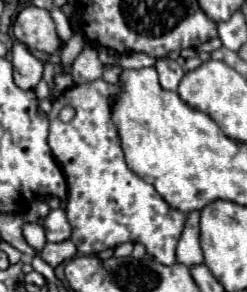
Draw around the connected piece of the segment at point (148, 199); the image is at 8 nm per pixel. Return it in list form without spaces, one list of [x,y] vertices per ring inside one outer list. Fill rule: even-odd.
[[[96,79],[66,89],[52,103],[48,145],[68,183],[66,215],[72,225],[72,243],[80,255],[98,255],[100,251],[116,249],[128,241],[142,243],[152,259],[162,265],[174,265],[186,215],[172,209],[150,183],[128,169],[118,127],[110,119],[112,101],[118,91],[120,85],[108,85],[104,79]],[[66,105],[72,105],[76,115],[72,121],[62,123],[58,115]]]

